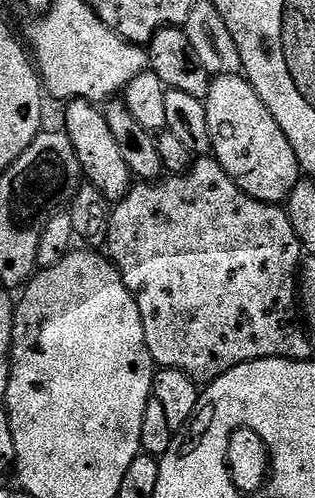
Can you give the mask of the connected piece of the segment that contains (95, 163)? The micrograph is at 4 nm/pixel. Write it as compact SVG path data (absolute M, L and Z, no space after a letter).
M73 100L66 105L67 113L63 116L62 127L67 137L73 142L77 158L83 166L86 183L97 186L101 194L105 194L108 202L118 202L130 194L133 187L133 177L125 157L113 138L113 130L109 130L109 122L104 109L98 103L87 100Z

